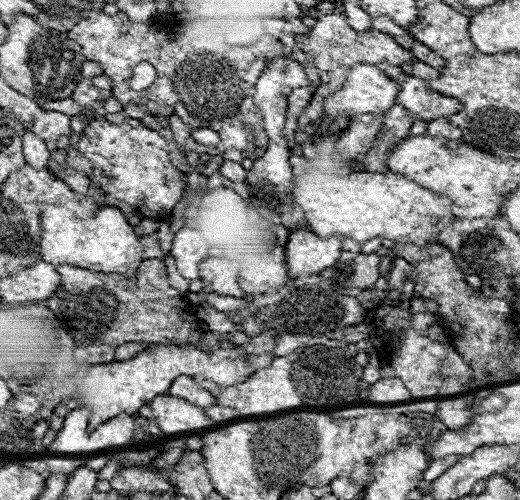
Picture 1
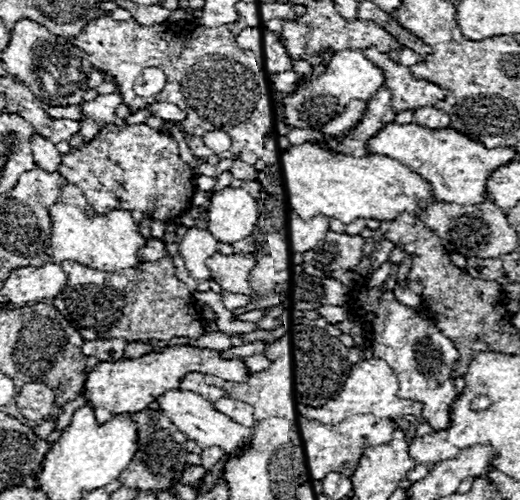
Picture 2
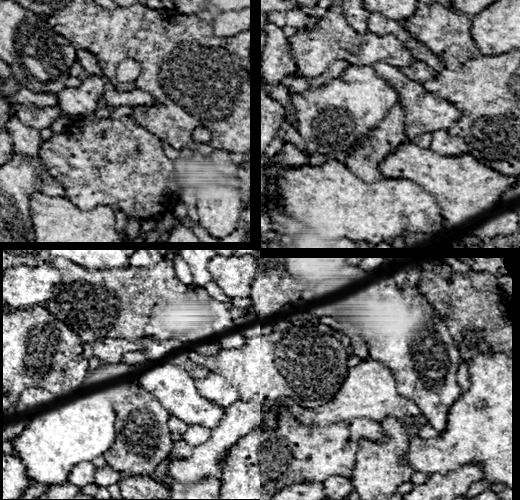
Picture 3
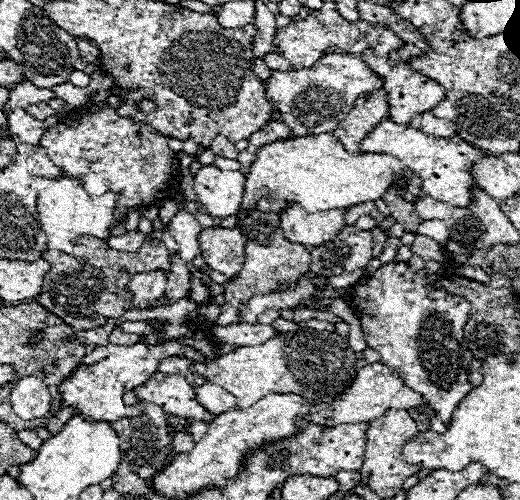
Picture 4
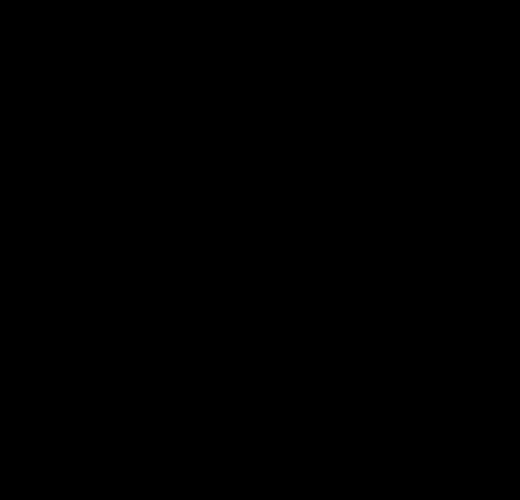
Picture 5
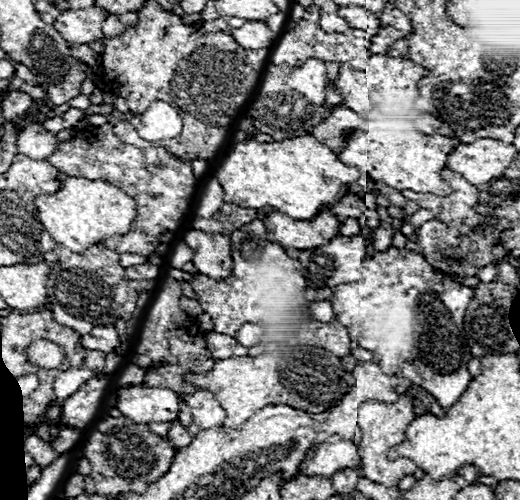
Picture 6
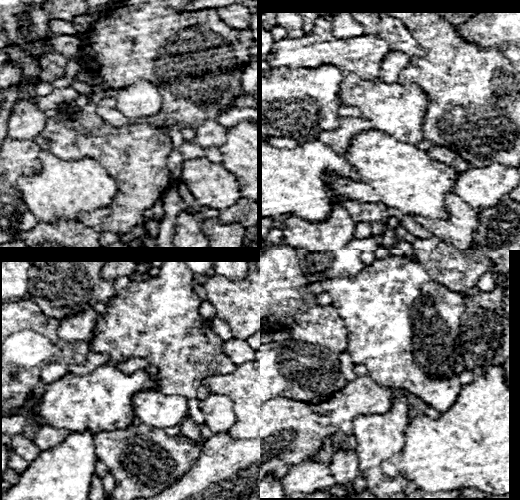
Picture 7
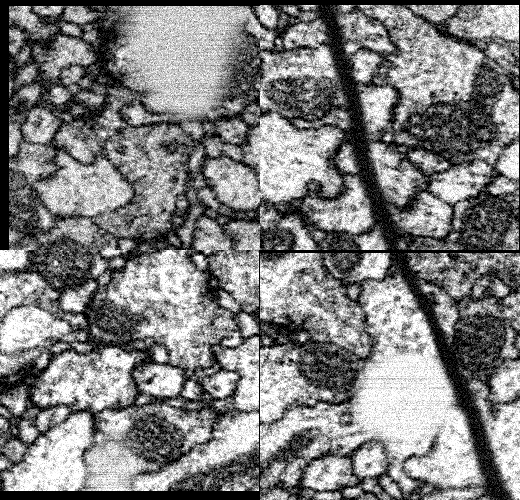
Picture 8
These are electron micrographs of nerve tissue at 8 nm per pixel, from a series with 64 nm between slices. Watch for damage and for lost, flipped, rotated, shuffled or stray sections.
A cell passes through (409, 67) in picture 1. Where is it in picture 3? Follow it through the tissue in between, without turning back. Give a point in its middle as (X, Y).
(420, 71)

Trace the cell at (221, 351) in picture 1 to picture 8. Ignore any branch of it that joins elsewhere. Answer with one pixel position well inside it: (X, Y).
(96, 381)

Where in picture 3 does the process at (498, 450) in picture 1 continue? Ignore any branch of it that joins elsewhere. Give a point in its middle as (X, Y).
(441, 490)

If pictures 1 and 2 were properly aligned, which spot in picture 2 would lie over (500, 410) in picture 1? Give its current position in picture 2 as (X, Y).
(486, 412)

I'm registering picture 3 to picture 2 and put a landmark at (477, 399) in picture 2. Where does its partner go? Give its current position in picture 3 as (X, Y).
(479, 403)

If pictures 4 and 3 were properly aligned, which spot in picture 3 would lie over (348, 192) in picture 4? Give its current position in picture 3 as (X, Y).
(362, 218)

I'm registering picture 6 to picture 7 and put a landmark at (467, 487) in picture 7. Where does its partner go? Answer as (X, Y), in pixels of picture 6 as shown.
(475, 477)

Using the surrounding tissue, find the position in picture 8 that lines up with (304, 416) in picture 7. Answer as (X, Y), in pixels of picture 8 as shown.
(325, 416)

